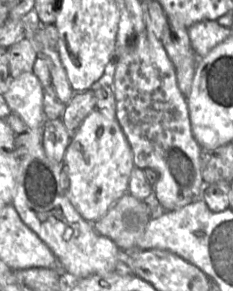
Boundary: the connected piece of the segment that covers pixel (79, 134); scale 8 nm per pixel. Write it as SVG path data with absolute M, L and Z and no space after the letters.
M98 109L93 110L81 123L61 163L67 196L80 216L90 223L104 216L128 192L133 168L133 153L117 119L108 119Z

